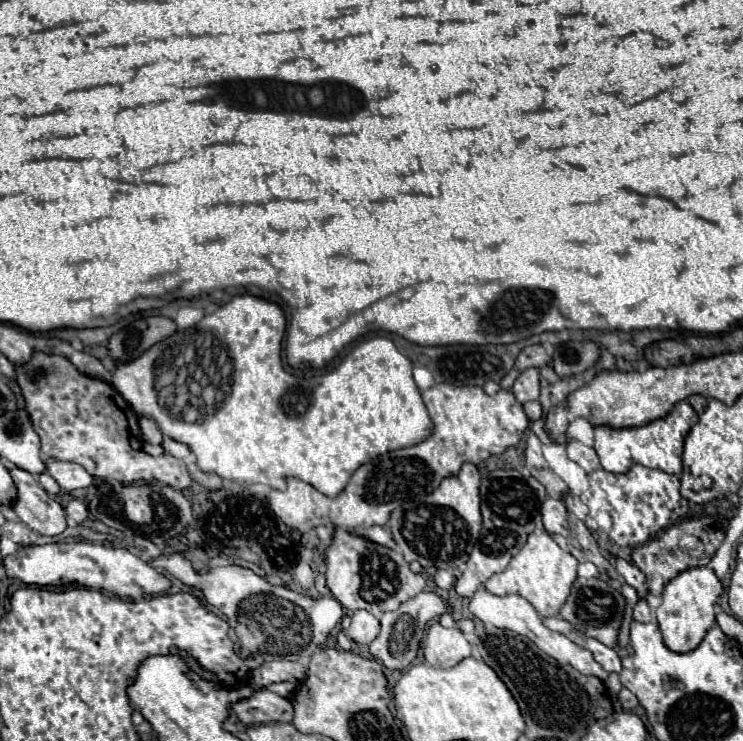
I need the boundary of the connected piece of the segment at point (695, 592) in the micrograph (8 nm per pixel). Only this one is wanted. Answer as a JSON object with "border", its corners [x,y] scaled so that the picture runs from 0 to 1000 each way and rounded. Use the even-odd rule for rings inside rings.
{"border":[[[930,765],[906,779],[892,795],[892,811],[884,819],[884,841],[892,854],[895,870],[908,881],[927,881],[946,865],[952,849],[962,843],[962,814],[973,789],[954,765]]]}

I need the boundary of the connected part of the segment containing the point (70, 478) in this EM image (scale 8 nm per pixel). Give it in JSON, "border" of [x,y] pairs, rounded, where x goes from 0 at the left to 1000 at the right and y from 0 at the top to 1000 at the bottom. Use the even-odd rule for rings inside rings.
{"border":[[[63,617],[61,619],[61,630],[63,630],[63,638],[79,652],[79,657],[85,663],[98,663],[98,660],[120,657],[122,649],[125,649],[125,644],[104,625],[74,622],[74,617]]]}

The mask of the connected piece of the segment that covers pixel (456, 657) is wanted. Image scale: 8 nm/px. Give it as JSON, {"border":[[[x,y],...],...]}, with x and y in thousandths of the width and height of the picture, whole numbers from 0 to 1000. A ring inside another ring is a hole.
{"border":[[[585,838],[575,849],[575,860],[569,865],[569,884],[577,897],[604,903],[634,884],[634,870],[615,846],[599,849],[591,838]]]}

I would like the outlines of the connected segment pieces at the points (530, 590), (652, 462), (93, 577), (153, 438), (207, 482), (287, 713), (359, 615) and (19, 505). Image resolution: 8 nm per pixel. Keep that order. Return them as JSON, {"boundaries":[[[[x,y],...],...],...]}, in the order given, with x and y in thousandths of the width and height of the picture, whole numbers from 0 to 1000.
{"boundaries":[[[[715,719],[704,741],[685,757],[682,768],[674,773],[666,773],[658,784],[653,784],[655,798],[666,803],[682,803],[693,800],[707,806],[731,833],[750,830],[758,819],[758,811],[763,811],[769,789],[777,781],[777,754],[758,744],[739,719]]],[[[914,541],[900,560],[892,565],[876,568],[865,576],[838,576],[838,579],[825,579],[820,574],[803,574],[801,576],[801,609],[809,619],[809,628],[814,636],[822,638],[841,638],[849,628],[860,625],[873,633],[890,633],[903,641],[917,638],[917,614],[919,614],[919,598],[927,584],[927,579],[941,568],[935,552],[925,541]]],[[[66,733],[66,735],[42,735],[26,741],[23,749],[12,749],[4,754],[9,776],[28,781],[34,789],[74,789],[82,792],[87,787],[106,787],[112,792],[147,798],[160,806],[190,808],[195,803],[217,803],[225,800],[230,784],[209,771],[201,760],[179,749],[174,741],[157,741],[136,733]]],[[[190,563],[187,576],[190,576],[190,590],[192,590],[195,595],[217,598],[219,587],[217,587],[217,582],[214,582],[214,576],[211,576],[211,571],[209,571],[206,565],[201,565],[201,563]]],[[[262,625],[254,628],[254,638],[257,638],[260,649],[265,649],[268,655],[273,655],[279,660],[297,660],[297,655],[300,655],[300,646],[292,638],[273,638]]],[[[343,927],[343,935],[335,943],[324,943],[322,949],[316,949],[314,960],[330,978],[394,970],[392,946],[373,935],[359,933],[357,927]]],[[[483,822],[475,827],[475,838],[472,846],[464,852],[464,857],[480,868],[491,868],[497,870],[507,857],[510,857],[510,835],[505,830],[499,830],[491,822]]],[[[20,630],[12,638],[23,657],[23,673],[12,682],[17,692],[55,722],[79,722],[90,711],[85,684],[74,673],[66,673],[50,644],[34,633]]]]}

